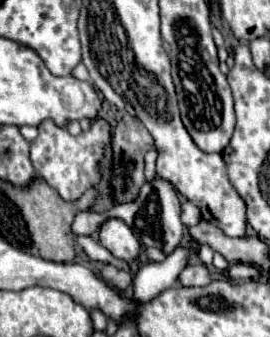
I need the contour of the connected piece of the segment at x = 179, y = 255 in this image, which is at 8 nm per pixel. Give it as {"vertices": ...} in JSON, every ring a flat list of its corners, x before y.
{"vertices":[[175,249,161,263,143,265,133,279,133,297,147,301,147,297,157,297,161,291,177,285,177,275,187,265,187,257,187,249]]}

